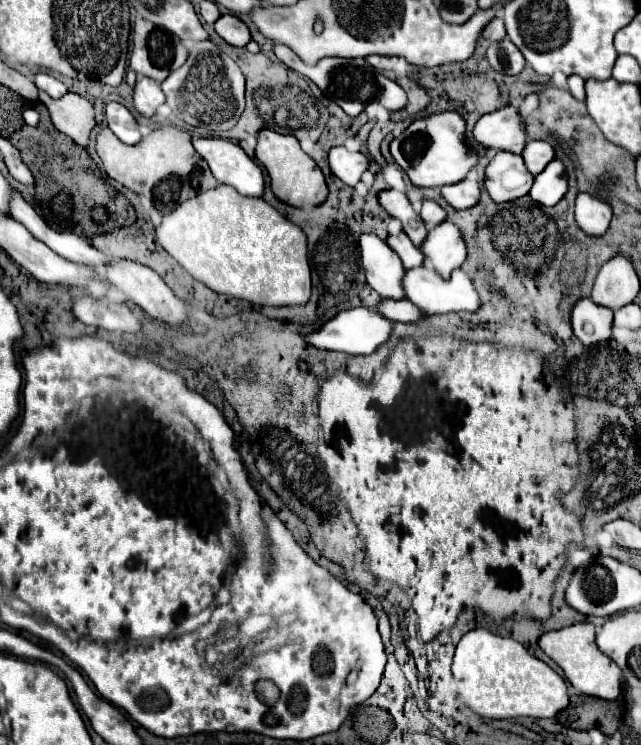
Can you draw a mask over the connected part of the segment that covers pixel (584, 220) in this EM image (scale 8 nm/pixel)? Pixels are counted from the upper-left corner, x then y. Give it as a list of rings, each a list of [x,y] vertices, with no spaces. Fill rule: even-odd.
[[[579,193],[575,203],[575,221],[589,237],[603,237],[611,223],[611,207],[589,193]]]

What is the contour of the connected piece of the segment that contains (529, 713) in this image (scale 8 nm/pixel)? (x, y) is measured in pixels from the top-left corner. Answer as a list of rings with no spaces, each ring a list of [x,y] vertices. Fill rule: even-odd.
[[[473,629],[461,637],[453,657],[453,679],[461,701],[485,719],[553,719],[569,705],[567,685],[561,675],[529,655],[515,639],[499,637],[485,629]]]

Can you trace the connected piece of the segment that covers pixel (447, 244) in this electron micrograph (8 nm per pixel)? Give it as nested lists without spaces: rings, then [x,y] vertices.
[[[443,221],[439,223],[439,227],[431,229],[421,249],[425,255],[423,265],[443,275],[443,279],[449,279],[449,273],[459,269],[467,255],[459,229],[449,221]]]

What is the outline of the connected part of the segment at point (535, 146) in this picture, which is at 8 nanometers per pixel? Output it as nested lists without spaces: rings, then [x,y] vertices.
[[[527,141],[521,155],[523,155],[523,163],[531,171],[531,175],[537,175],[545,169],[545,165],[549,161],[553,161],[555,151],[553,151],[553,145],[549,145],[547,141]]]

